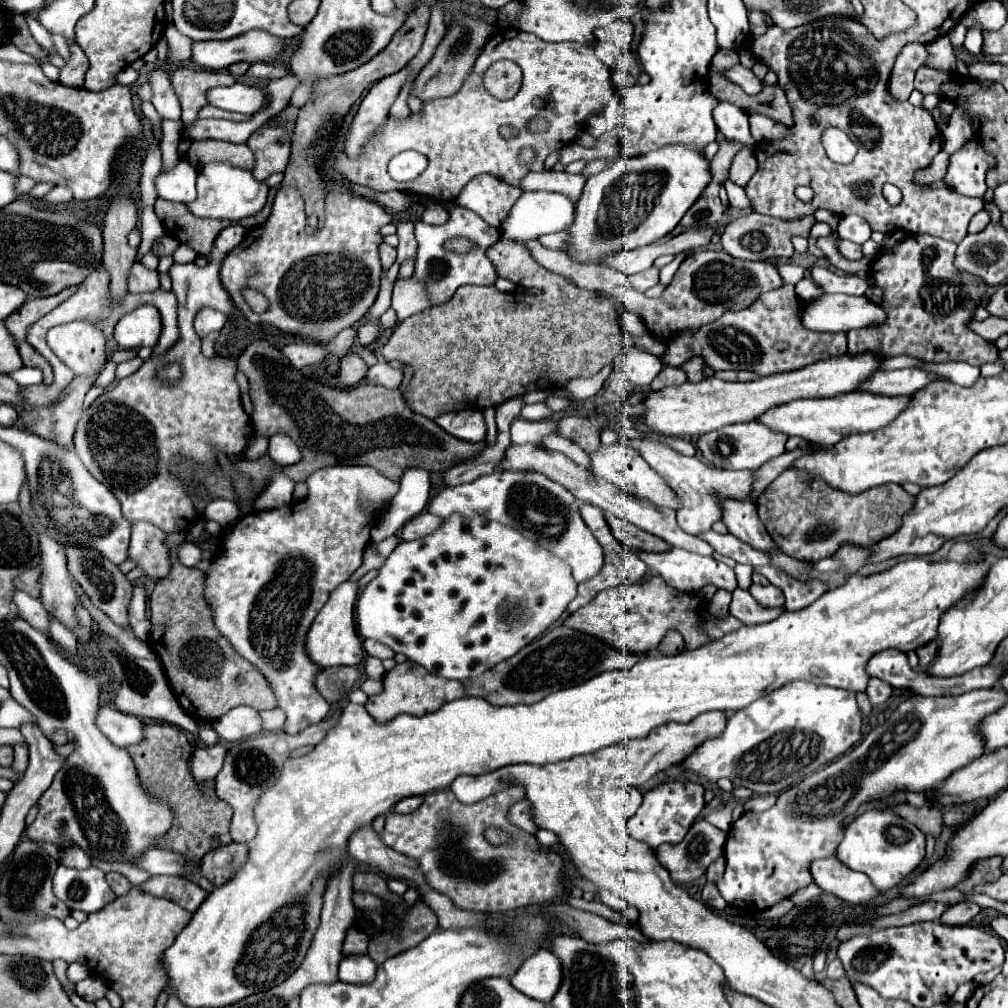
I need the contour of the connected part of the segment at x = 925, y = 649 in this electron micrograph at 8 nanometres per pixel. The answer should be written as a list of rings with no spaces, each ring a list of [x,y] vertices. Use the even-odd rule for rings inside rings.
[[[929,641],[927,645],[923,645],[923,647],[919,647],[919,649],[916,650],[919,667],[921,669],[927,669],[927,665],[929,665],[929,663],[933,661],[933,657],[935,657],[935,651],[937,651],[937,641]]]

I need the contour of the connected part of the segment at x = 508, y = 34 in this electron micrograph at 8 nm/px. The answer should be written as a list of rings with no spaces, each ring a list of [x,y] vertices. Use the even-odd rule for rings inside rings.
[[[499,29],[483,47],[479,59],[475,61],[473,71],[467,75],[463,87],[445,99],[435,99],[435,101],[427,101],[423,105],[423,113],[421,115],[409,115],[403,121],[395,121],[395,119],[387,119],[385,127],[369,141],[367,149],[363,151],[363,157],[359,159],[347,159],[345,153],[339,153],[337,157],[337,169],[343,173],[343,177],[347,177],[351,183],[357,185],[365,185],[371,187],[373,191],[411,191],[417,195],[425,195],[425,197],[433,197],[435,201],[453,201],[459,191],[463,189],[463,185],[469,183],[469,179],[481,175],[481,173],[499,173],[509,185],[517,185],[521,177],[525,177],[529,171],[543,171],[543,161],[547,159],[549,153],[561,149],[563,145],[575,141],[579,137],[581,131],[585,131],[587,119],[591,115],[599,115],[603,113],[603,109],[607,107],[607,103],[611,101],[615,93],[615,85],[611,81],[611,71],[607,65],[603,65],[595,53],[591,45],[581,45],[581,43],[573,43],[573,41],[565,41],[565,43],[547,43],[543,39],[539,39],[533,33],[525,33],[525,31],[511,31],[511,29]],[[499,59],[509,59],[515,61],[521,71],[523,71],[523,85],[519,89],[519,93],[509,99],[509,101],[499,101],[495,99],[483,85],[483,73],[489,69],[491,63],[499,61]],[[531,117],[545,117],[549,119],[551,127],[545,133],[529,133],[525,129],[527,121]],[[509,125],[517,131],[515,137],[507,139],[499,133],[499,127]],[[531,147],[535,149],[535,159],[527,165],[519,163],[519,153],[521,149]],[[405,149],[413,149],[423,153],[429,159],[427,169],[413,181],[407,183],[399,183],[393,181],[387,173],[387,165],[389,159],[393,159],[397,153],[405,151]]]

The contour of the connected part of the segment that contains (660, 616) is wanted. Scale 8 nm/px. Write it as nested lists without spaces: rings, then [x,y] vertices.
[[[653,575],[639,583],[621,583],[599,591],[587,605],[571,613],[565,619],[565,625],[577,631],[595,635],[613,647],[627,649],[633,653],[655,649],[661,637],[669,629],[677,629],[683,635],[687,647],[695,649],[709,641],[697,629],[701,607],[703,607],[701,595],[697,593],[689,595],[689,593],[679,593],[677,589],[669,589],[669,585],[663,585],[663,581],[659,581],[659,577]]]

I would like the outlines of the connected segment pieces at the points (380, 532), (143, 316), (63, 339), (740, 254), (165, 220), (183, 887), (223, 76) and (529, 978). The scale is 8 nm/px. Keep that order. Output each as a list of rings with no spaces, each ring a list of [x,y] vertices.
[[[407,469],[401,477],[401,487],[397,495],[391,499],[391,509],[385,519],[381,519],[371,529],[373,541],[383,541],[395,535],[411,517],[419,515],[429,499],[429,471],[427,469]]]
[[[143,305],[125,317],[121,317],[115,325],[115,341],[117,345],[143,345],[155,347],[161,337],[161,317],[153,305]]]
[[[89,319],[53,327],[47,333],[47,345],[65,365],[75,371],[75,375],[95,379],[107,359],[103,333]]]
[[[747,213],[743,217],[733,219],[723,235],[721,235],[721,245],[723,251],[737,257],[737,259],[749,259],[749,257],[757,257],[753,261],[769,261],[769,259],[777,259],[777,257],[791,257],[795,253],[791,237],[799,235],[799,237],[809,237],[809,229],[815,223],[813,215],[801,215],[795,219],[777,219],[777,217],[767,217],[761,213]]]
[[[277,189],[269,191],[269,201],[257,215],[241,219],[241,221],[199,219],[199,217],[191,215],[183,203],[171,203],[171,201],[165,201],[165,199],[155,201],[155,213],[157,213],[159,221],[163,223],[167,235],[175,237],[179,243],[193,247],[199,255],[209,255],[213,241],[215,241],[215,237],[219,235],[221,229],[225,229],[229,225],[243,225],[247,229],[263,225],[263,221],[267,221],[269,213],[271,213],[271,201],[273,201],[275,191]]]
[[[151,877],[141,885],[143,891],[153,893],[155,897],[163,897],[169,901],[175,901],[189,913],[195,913],[197,907],[207,899],[207,891],[203,891],[197,883],[191,879],[181,879],[181,877]]]
[[[179,67],[171,75],[171,87],[181,103],[183,115],[183,129],[191,127],[197,121],[197,113],[201,107],[209,105],[207,91],[213,87],[227,87],[233,85],[235,77],[231,73],[221,71],[195,71],[189,67]]]
[[[537,949],[511,977],[511,985],[531,999],[549,1003],[561,985],[561,975],[559,957],[549,949]]]

